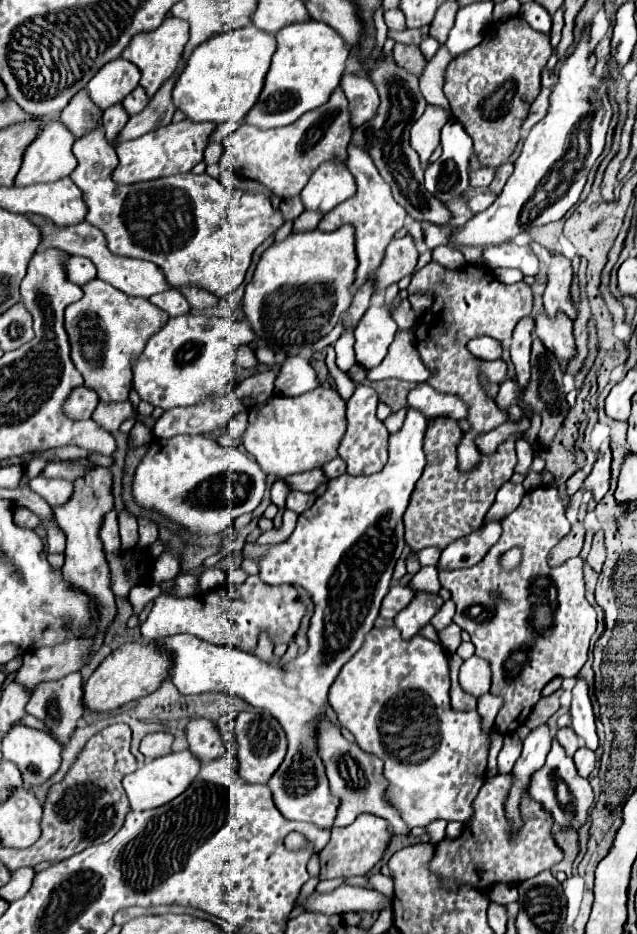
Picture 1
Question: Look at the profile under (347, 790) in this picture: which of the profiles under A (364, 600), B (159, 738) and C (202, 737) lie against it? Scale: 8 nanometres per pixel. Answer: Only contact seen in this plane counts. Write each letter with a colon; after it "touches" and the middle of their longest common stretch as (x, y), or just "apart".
A: touches (325, 771)
B: apart
C: apart

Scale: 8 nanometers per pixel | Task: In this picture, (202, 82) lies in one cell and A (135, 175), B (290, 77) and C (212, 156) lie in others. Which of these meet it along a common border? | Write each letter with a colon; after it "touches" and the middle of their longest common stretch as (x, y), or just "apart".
A: touches (202, 121)
B: touches (270, 62)
C: apart

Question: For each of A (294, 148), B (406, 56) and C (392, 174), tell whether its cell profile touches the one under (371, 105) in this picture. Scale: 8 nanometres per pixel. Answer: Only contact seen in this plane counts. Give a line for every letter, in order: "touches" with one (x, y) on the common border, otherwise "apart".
A: touches (348, 107)
B: apart
C: touches (378, 105)

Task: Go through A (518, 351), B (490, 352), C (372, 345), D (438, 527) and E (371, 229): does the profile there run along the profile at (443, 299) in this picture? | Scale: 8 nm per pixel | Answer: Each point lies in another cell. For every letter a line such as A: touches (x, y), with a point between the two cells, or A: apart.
A: touches (516, 325)
B: touches (479, 357)
C: apart
D: touches (458, 459)
E: apart

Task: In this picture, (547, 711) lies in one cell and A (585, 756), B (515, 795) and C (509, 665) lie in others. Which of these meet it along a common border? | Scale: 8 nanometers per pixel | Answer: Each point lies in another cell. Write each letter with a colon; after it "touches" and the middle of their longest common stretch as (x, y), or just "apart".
A: apart
B: touches (538, 725)
C: touches (531, 710)

